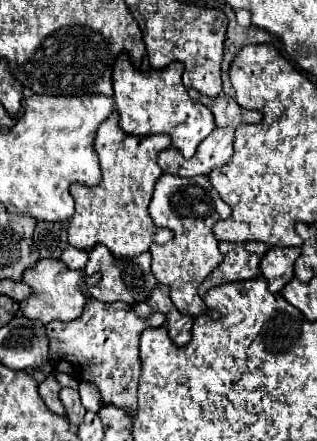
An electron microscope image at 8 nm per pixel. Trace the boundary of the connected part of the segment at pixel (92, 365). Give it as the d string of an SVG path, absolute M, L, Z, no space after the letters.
M93 296L87 298L85 314L71 322L49 322L49 350L55 372L65 372L77 380L91 380L97 384L103 404L113 404L123 410L137 408L137 380L141 374L139 336L145 328L165 324L165 314L157 312L149 318L135 316L133 308L125 302L101 302Z

